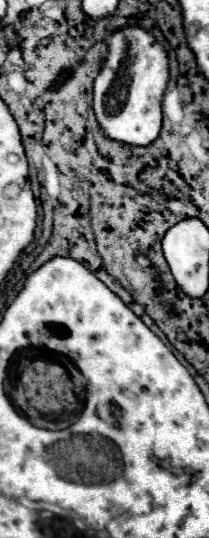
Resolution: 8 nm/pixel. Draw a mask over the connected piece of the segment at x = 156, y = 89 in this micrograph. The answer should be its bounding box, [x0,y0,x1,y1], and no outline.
[94,27,168,147]

